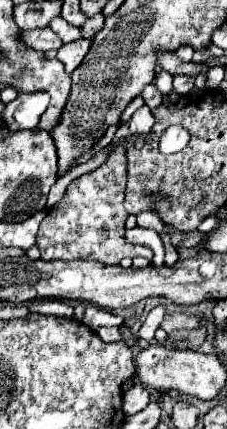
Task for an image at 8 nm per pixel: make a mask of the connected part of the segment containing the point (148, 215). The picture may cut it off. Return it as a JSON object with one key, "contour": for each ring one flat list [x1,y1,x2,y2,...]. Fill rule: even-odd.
{"contour":[[144,210,144,212,138,212,136,214,136,224,138,226,144,226,144,228,154,228,156,232,162,232,166,230,168,234,174,232,174,228,170,224,164,224,156,212,150,212,150,210]]}

